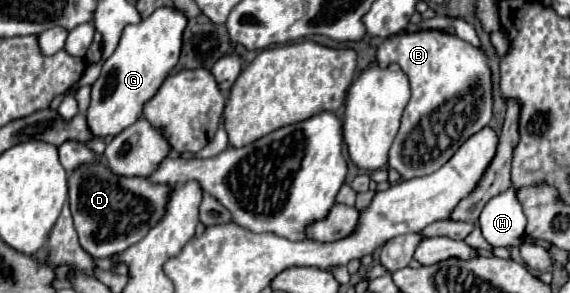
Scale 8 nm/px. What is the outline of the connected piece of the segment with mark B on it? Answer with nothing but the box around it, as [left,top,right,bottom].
[376,29,492,179]

